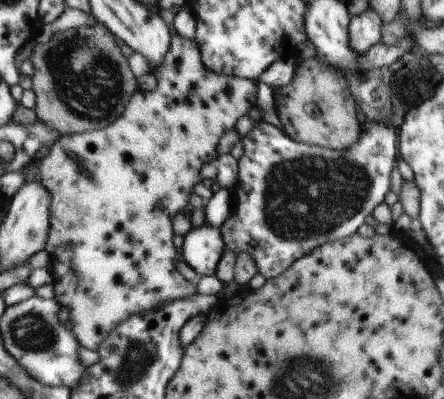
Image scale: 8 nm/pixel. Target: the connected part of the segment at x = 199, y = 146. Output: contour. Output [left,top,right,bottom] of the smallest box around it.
[21,30,258,350]

